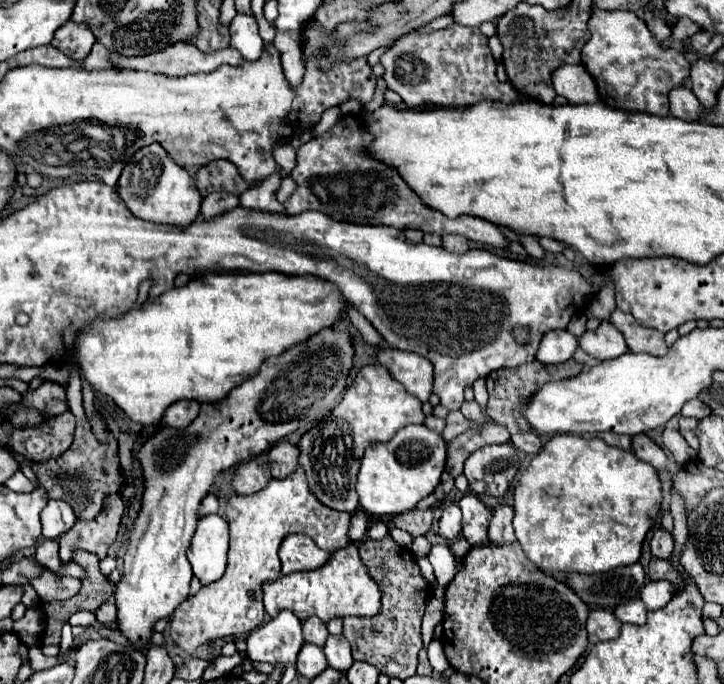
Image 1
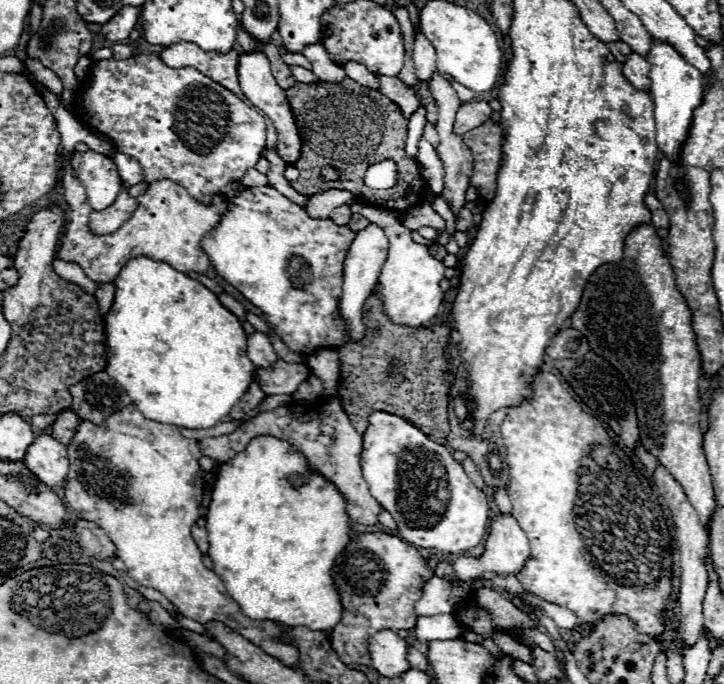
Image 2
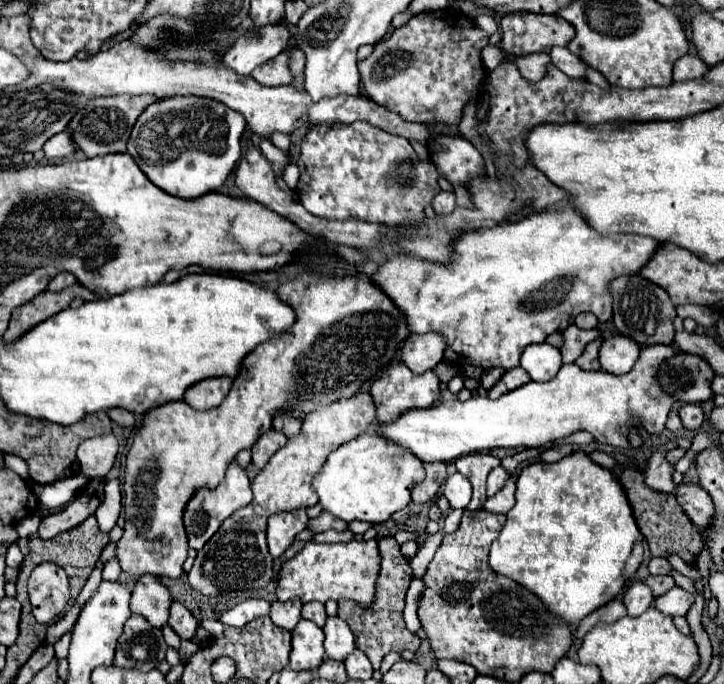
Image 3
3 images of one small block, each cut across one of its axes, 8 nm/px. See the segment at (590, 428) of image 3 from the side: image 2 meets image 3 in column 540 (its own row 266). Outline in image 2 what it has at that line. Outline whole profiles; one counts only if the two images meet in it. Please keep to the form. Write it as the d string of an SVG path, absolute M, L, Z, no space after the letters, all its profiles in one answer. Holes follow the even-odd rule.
M354 202L350 208L354 214L362 214L368 220L372 220L374 224L382 226L382 230L386 232L388 242L390 242L388 256L386 256L386 262L384 262L380 278L378 278L378 290L382 294L384 314L394 324L412 326L412 328L426 326L438 314L442 294L444 294L440 290L440 280L444 278L446 266L440 260L432 258L424 244L416 244L412 240L412 230L402 226L390 210L380 210L374 206L362 206L358 202Z

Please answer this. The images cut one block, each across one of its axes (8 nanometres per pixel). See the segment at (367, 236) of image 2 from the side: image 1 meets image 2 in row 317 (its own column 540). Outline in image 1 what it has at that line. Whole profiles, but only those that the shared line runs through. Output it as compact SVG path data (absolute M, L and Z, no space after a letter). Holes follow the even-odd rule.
M568 330L548 332L540 342L536 360L542 364L562 364L572 358L576 346L578 346L578 340Z

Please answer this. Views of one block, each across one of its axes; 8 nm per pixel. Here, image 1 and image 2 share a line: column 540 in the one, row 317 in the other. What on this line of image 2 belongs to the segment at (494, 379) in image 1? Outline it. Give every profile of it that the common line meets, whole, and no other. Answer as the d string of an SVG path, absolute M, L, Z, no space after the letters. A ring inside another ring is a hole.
M372 294L364 304L362 318L366 326L366 338L358 344L346 344L338 348L338 396L356 432L364 434L368 426L368 416L372 412L384 410L390 414L398 414L400 418L406 418L410 424L418 426L426 436L446 438L450 434L450 424L446 410L448 384L442 378L446 360L442 354L450 338L448 316L444 316L442 320L438 320L436 326L430 328L396 326L384 316L382 302Z

